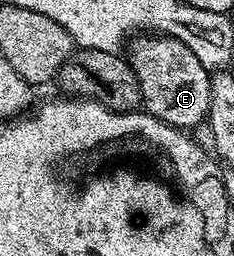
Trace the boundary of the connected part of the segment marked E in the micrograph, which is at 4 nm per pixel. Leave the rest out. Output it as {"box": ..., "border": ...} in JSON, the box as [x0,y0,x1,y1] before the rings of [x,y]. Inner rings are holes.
{"box":[128,35,211,131],"border":[[[144,35],[129,42],[128,60],[136,71],[136,79],[140,79],[142,103],[145,112],[151,113],[165,125],[190,131],[193,125],[207,120],[209,115],[209,87],[211,70],[196,59],[184,43],[174,37],[161,35]],[[140,40],[140,41],[138,41]]]}

